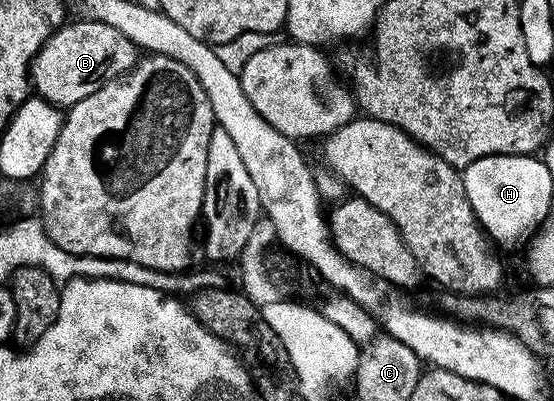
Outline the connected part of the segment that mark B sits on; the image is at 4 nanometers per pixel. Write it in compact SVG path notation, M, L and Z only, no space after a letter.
M90 19L65 22L40 47L29 67L29 80L39 98L67 109L96 93L102 85L135 67L140 51L116 27Z

